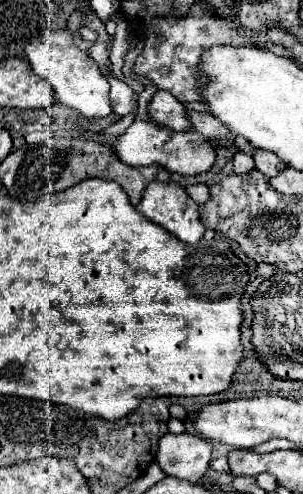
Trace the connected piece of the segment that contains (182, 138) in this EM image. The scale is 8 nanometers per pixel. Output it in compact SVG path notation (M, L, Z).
M155 84L145 86L145 90L139 94L139 110L135 114L133 124L111 144L117 158L127 164L127 166L149 166L149 164L159 164L169 172L177 172L177 174L201 174L207 172L213 162L215 162L215 152L213 146L205 140L205 136L201 136L197 130L191 132L173 132L169 128L161 128L159 124L155 124L147 112L147 104L153 98L153 94L157 92Z

